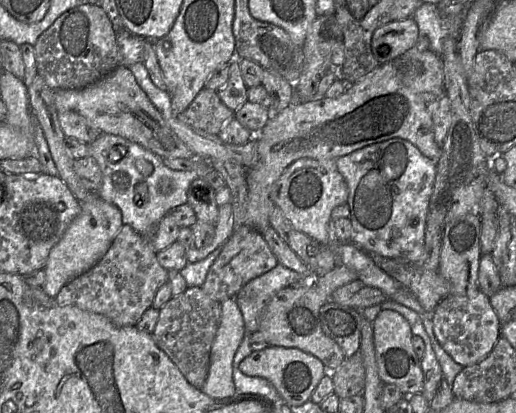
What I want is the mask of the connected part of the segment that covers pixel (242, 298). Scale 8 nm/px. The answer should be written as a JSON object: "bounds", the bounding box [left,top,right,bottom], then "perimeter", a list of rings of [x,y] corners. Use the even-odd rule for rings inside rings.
{"bounds":[236,263,303,333],"perimeter":[[[278,263],[273,269],[249,281],[236,295],[237,306],[243,315],[245,330],[248,333],[259,331],[259,324],[269,300],[281,289],[298,284],[303,278],[297,272]]]}

